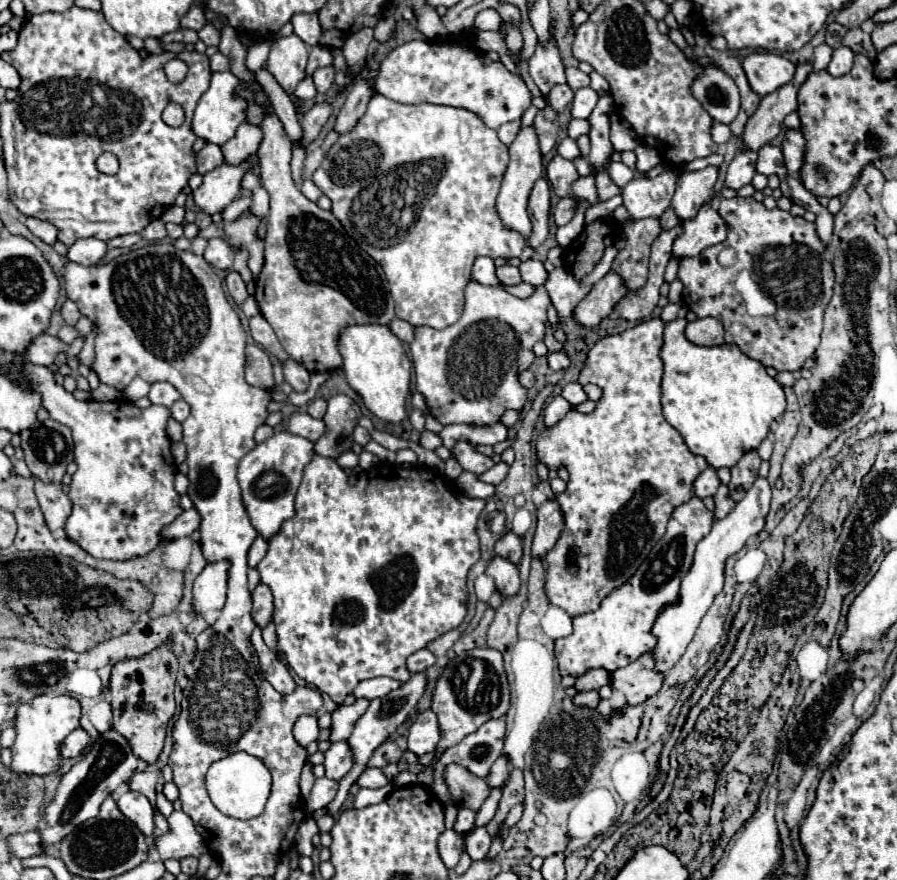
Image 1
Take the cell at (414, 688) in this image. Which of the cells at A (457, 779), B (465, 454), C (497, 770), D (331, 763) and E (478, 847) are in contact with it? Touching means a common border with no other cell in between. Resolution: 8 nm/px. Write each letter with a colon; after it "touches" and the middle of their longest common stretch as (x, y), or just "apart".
A: apart
B: apart
C: apart
D: touches (352, 760)
E: apart

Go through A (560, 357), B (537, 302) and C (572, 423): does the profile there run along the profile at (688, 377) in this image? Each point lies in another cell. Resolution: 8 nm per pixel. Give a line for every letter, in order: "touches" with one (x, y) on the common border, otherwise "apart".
A: apart
B: apart
C: touches (661, 405)

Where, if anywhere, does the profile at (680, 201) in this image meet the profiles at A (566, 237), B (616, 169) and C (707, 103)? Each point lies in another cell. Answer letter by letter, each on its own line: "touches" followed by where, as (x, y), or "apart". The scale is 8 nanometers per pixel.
A: apart
B: apart
C: apart

